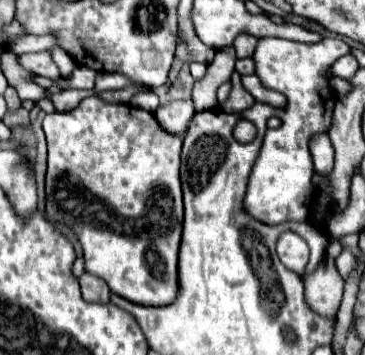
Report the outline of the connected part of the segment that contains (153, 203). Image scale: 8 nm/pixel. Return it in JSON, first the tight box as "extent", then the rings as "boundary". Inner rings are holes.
{"extent":[44,95,182,305],"boundary":[[[92,95],[86,97],[74,111],[70,113],[50,113],[44,117],[44,133],[48,141],[48,173],[46,173],[46,215],[54,217],[56,221],[68,223],[74,233],[78,235],[82,247],[84,247],[84,259],[86,259],[86,271],[104,279],[112,293],[118,293],[120,297],[126,297],[128,301],[134,301],[138,305],[170,305],[176,301],[180,293],[178,285],[178,249],[180,249],[180,237],[182,237],[182,189],[180,189],[180,149],[182,139],[174,135],[166,135],[162,127],[156,123],[156,117],[148,111],[142,111],[132,105],[110,105],[104,103],[100,97]]]}

